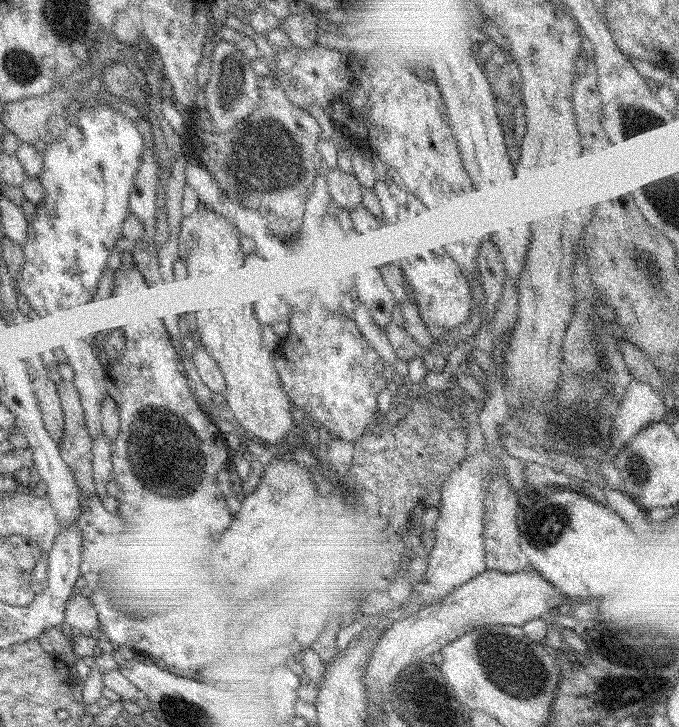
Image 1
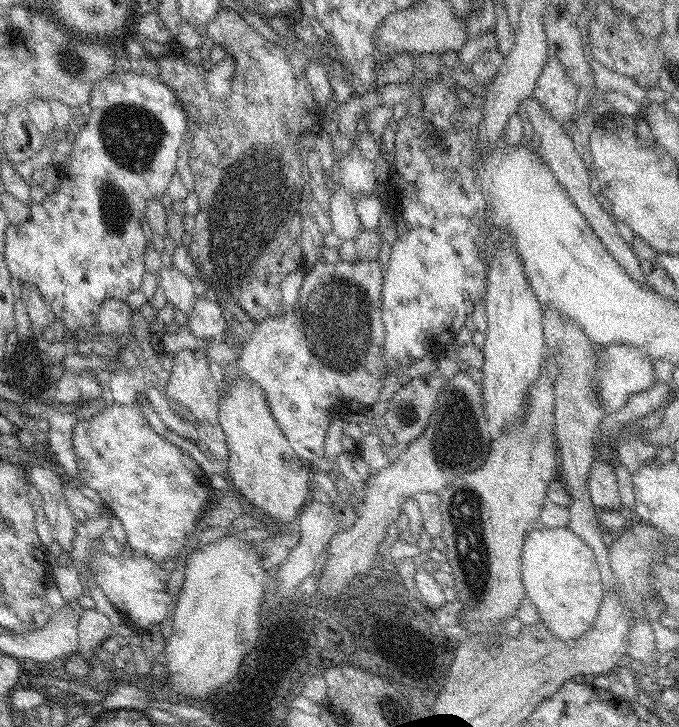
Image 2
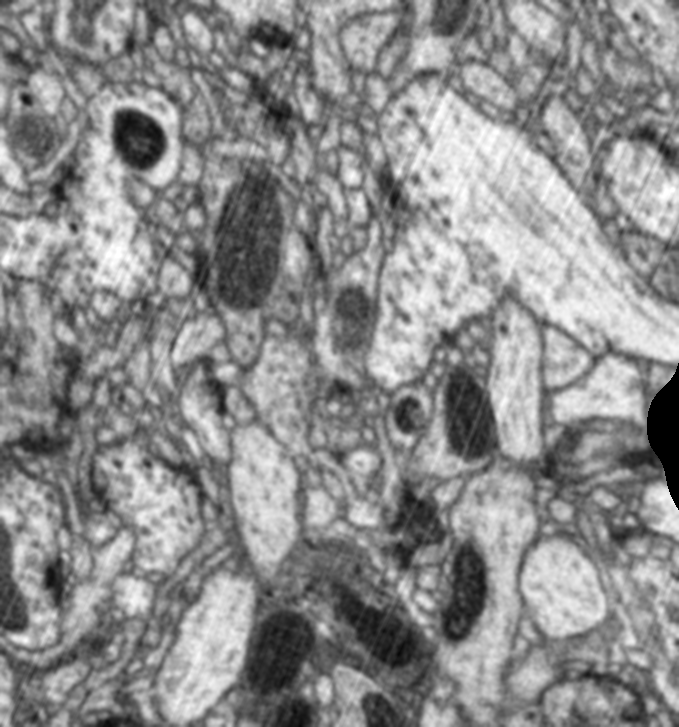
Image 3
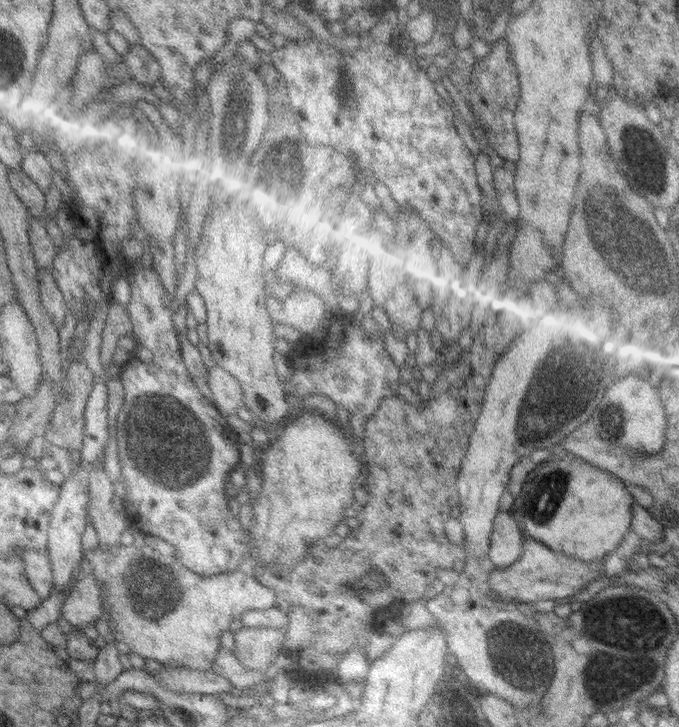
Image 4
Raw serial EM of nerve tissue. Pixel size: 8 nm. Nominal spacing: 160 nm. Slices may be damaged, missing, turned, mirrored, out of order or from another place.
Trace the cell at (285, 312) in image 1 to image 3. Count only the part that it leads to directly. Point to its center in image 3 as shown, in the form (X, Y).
(196, 341)

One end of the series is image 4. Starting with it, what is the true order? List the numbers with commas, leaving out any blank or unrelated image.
4, 1, 2, 3

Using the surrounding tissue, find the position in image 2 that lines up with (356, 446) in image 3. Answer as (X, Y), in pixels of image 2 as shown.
(355, 447)

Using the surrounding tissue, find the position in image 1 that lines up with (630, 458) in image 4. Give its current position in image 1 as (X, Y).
(653, 492)

